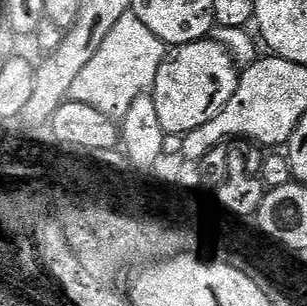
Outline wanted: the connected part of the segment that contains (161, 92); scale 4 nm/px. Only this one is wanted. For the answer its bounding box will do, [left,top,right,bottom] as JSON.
[151,40,239,136]

